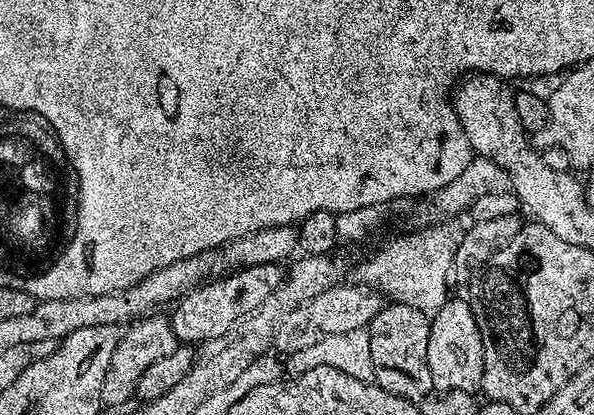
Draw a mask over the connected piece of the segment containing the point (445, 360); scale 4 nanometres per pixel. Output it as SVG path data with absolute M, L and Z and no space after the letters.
M448 298L430 321L425 369L430 372L434 392L464 390L477 393L484 374L482 331L478 329L478 319L474 317L471 301L454 299Z

